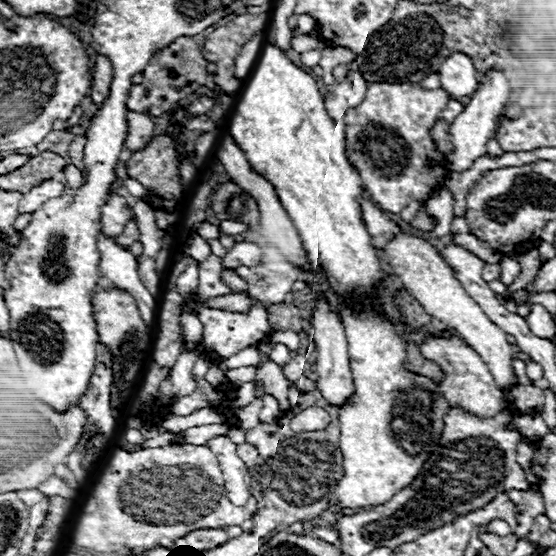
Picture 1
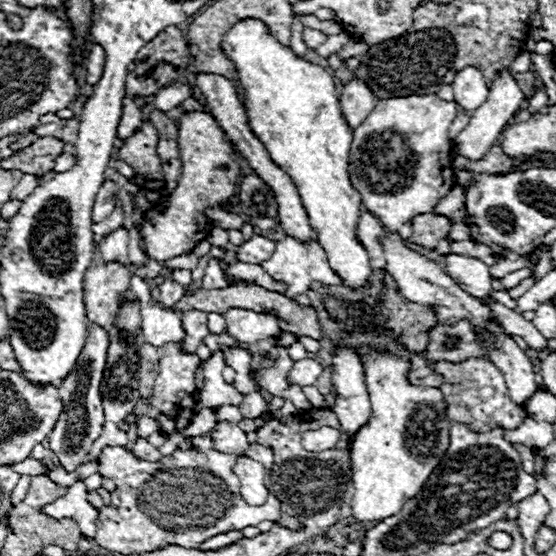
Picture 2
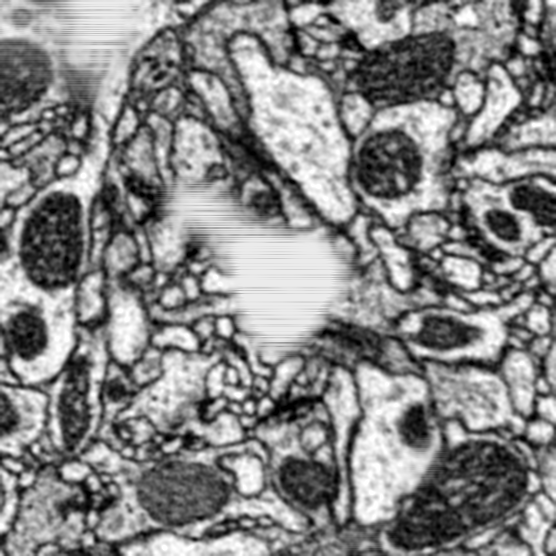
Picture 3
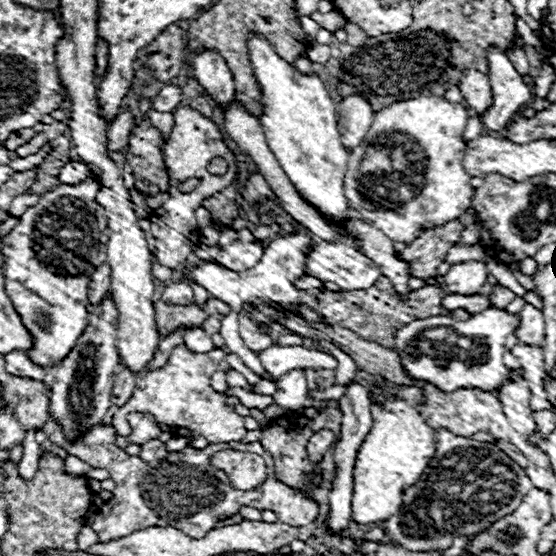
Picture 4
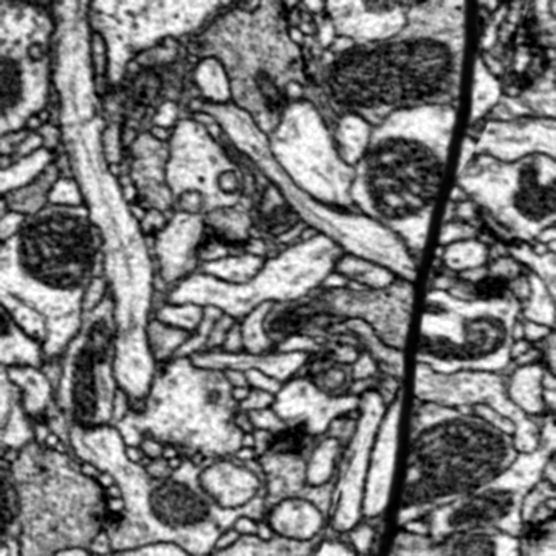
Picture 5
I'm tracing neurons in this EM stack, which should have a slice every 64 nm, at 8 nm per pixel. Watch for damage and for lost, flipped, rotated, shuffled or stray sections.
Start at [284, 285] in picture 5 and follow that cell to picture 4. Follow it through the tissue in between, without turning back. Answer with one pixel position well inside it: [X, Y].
[273, 282]

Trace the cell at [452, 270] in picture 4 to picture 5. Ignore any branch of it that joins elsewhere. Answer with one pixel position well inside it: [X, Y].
[462, 256]

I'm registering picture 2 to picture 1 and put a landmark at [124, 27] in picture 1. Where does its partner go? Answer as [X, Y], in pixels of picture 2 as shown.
[117, 17]

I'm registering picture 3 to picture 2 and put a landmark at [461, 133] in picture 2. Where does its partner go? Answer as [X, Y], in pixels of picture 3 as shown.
[460, 138]

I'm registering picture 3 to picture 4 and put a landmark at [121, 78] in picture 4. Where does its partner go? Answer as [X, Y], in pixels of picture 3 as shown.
[120, 76]

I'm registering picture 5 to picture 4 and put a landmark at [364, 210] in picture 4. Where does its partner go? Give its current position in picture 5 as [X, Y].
[381, 214]

